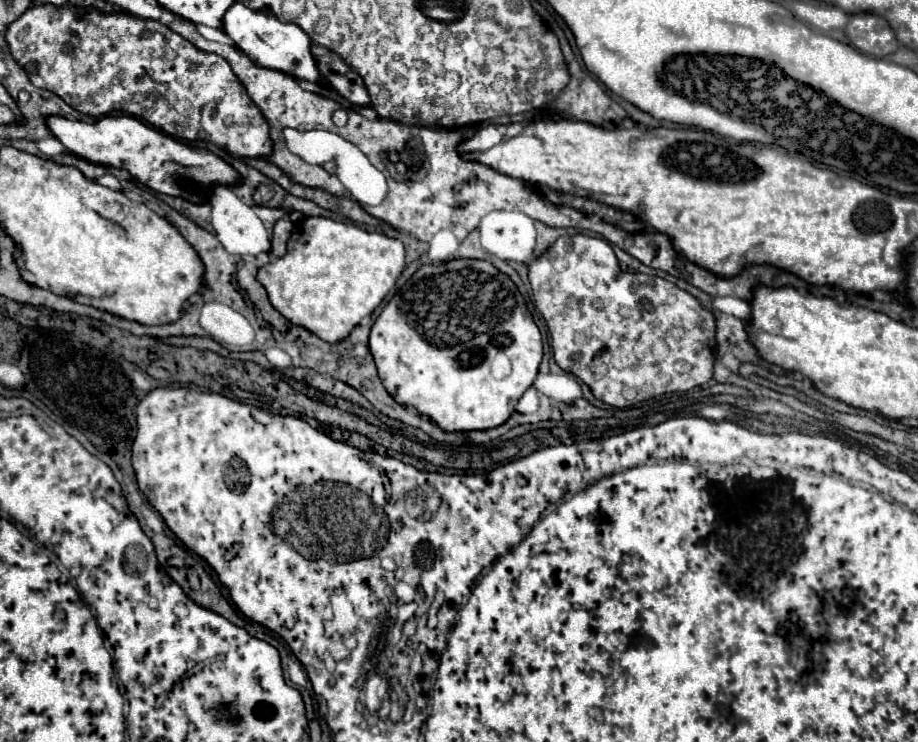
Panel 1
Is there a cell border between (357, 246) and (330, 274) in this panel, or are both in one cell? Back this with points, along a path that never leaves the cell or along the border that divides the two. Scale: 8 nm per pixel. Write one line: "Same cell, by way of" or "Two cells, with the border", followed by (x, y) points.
Same cell, by way of (343, 260)

